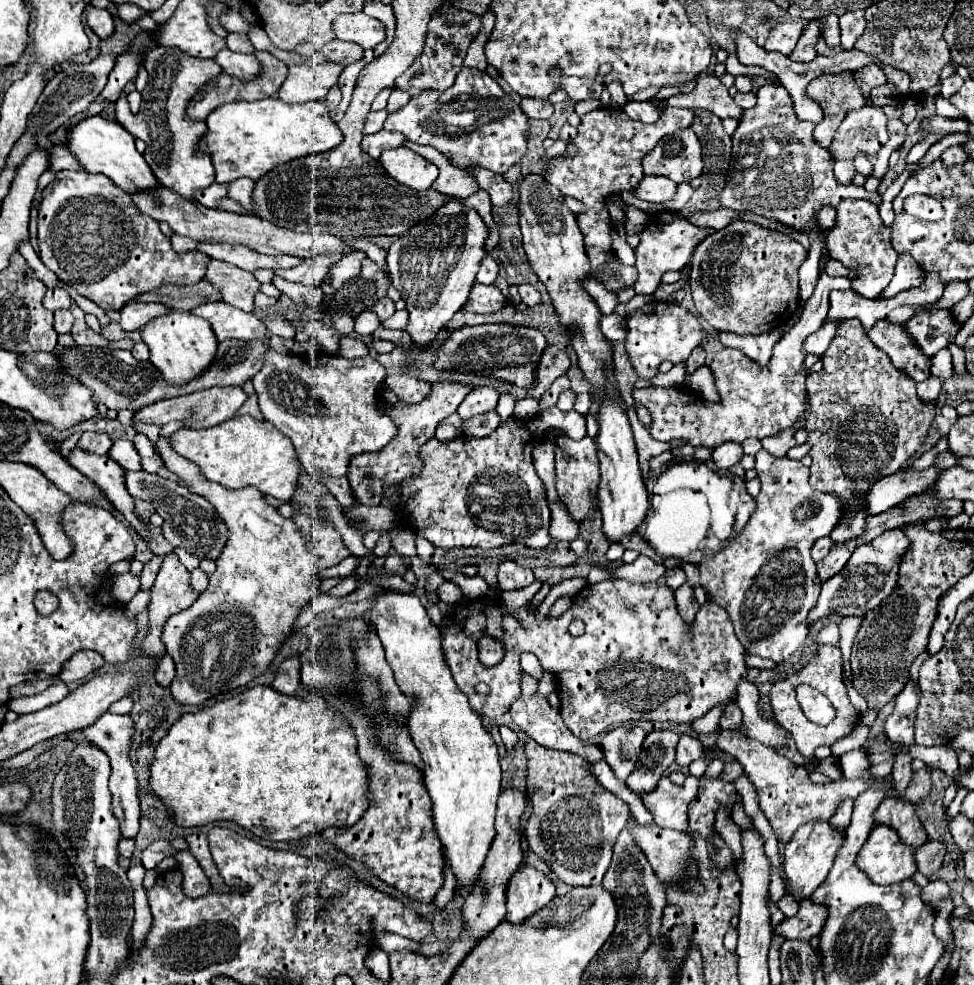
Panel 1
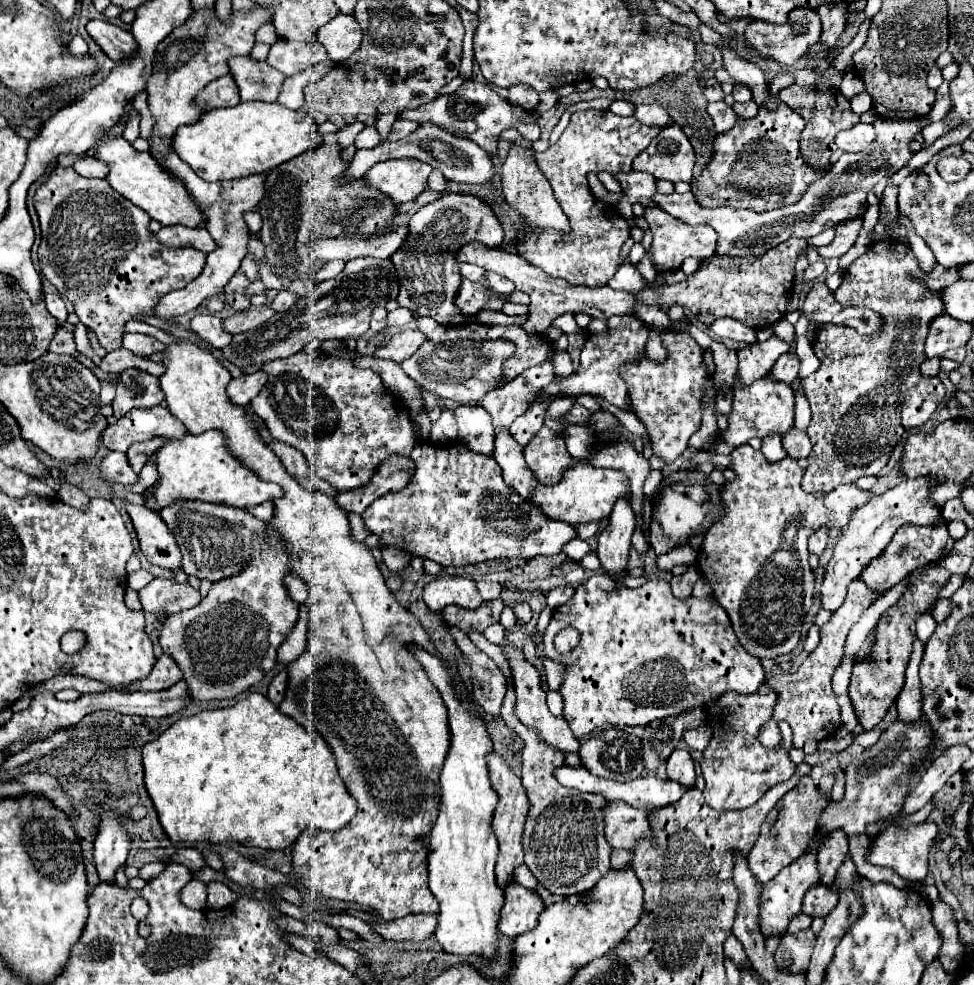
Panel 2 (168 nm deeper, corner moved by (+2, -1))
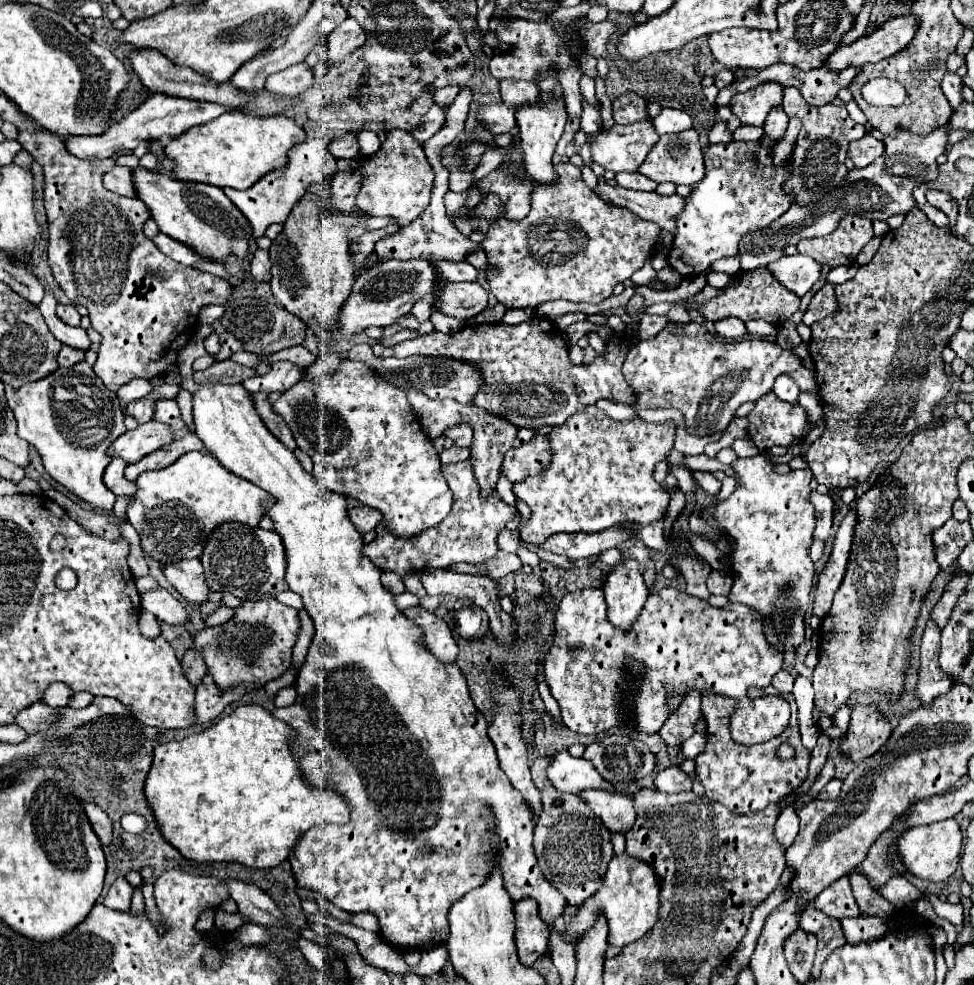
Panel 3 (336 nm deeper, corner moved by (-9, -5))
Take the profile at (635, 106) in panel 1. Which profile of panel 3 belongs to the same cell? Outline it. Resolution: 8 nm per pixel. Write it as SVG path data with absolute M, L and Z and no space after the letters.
M663 109L653 119L653 125L655 125L655 131L659 135L665 135L665 133L681 133L681 131L687 131L687 129L693 127L693 121L691 121L691 117L685 111L679 111L679 109Z

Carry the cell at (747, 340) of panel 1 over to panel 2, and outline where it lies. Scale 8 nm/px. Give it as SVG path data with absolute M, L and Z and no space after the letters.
M716 319L716 323L710 325L710 329L720 337L720 339L734 339L738 343L748 343L754 345L758 343L756 339L756 331L752 327L746 327L744 323L736 321L736 319Z

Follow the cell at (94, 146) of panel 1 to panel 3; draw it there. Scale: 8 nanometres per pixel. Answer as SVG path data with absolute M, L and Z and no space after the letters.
M141 167L133 169L133 173L137 197L153 211L161 233L191 247L205 261L225 263L227 255L247 255L247 247L251 247L251 225L227 199L223 189L205 183L183 183L169 173L153 173Z

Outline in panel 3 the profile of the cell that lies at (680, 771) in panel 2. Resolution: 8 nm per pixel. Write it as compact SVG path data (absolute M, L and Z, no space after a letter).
M667 767L657 773L655 777L655 789L661 793L681 793L691 789L691 779L687 773L683 773L679 767Z

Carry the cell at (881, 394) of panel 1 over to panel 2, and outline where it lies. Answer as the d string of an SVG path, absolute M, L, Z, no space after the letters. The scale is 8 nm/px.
M892 237L872 243L868 251L848 267L842 285L835 293L833 292L835 299L842 306L868 307L874 310L884 319L884 331L866 337L858 335L850 327L836 327L832 323L826 323L812 343L812 349L820 359L820 369L804 379L806 399L810 401L812 409L810 441L814 445L808 457L810 465L802 479L802 489L806 493L826 495L836 487L836 483L856 483L860 477L880 473L880 469L890 459L890 451L894 449L894 445L900 443L902 435L908 429L924 425L930 419L930 415L940 407L946 389L938 377L924 379L920 375L920 365L926 359L924 339L928 333L928 325L934 317L938 317L944 311L938 293L940 289L952 285L958 279L958 271L944 269L940 265L936 265L936 269L930 275L924 275L918 269L916 257L908 243L902 243Z

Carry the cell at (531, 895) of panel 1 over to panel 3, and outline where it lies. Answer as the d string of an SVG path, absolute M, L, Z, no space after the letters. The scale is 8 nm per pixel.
M523 899L515 903L515 947L519 961L531 967L539 957L547 953L549 929L543 925L537 903L533 899Z

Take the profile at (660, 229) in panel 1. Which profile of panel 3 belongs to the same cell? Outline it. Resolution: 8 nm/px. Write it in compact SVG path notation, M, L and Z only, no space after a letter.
M763 137L751 143L731 141L727 145L707 147L705 177L701 183L695 183L691 195L685 199L685 209L677 217L675 247L669 255L669 265L683 277L691 273L695 277L713 261L737 255L743 235L769 227L791 207L793 197L781 189L791 175L791 165L787 163L785 169L773 167L775 145L777 143Z

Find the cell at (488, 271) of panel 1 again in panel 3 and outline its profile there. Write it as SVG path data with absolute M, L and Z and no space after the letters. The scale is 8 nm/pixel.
M433 261L433 265L439 269L443 279L447 279L447 281L475 281L477 279L477 269L473 265L469 265L467 261L463 261L463 263Z

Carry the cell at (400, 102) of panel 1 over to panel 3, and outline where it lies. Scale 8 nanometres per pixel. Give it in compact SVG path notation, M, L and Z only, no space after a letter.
M400 129L387 133L381 149L371 157L359 157L357 169L363 175L361 189L355 199L355 209L365 215L393 217L399 227L413 223L423 209L427 209L433 189L433 169L423 153L421 143Z

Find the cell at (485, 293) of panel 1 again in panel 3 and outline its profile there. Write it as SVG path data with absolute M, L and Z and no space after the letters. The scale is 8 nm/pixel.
M445 283L433 297L433 309L465 321L487 309L487 291L479 283Z

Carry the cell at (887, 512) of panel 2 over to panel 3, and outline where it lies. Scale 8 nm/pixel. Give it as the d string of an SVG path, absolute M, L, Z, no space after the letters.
M851 509L841 521L841 525L835 533L835 543L833 543L831 557L829 557L825 569L819 573L819 581L817 581L817 587L815 587L815 601L813 601L813 615L817 615L817 617L827 615L827 611L831 609L833 595L843 581L849 551L851 551L855 521L857 521L857 517L855 517L855 511Z

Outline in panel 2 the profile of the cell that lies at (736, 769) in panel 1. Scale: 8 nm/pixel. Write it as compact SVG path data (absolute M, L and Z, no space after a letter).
M762 683L756 693L740 695L734 691L724 693L718 701L710 703L706 709L706 725L712 727L714 737L704 749L702 775L706 779L704 797L706 803L714 809L742 809L754 805L768 787L790 779L796 771L796 765L788 759L788 749L793 747L792 730L788 723L780 721L782 743L778 749L766 749L760 739L760 727L772 719L772 709L776 703L776 693Z

